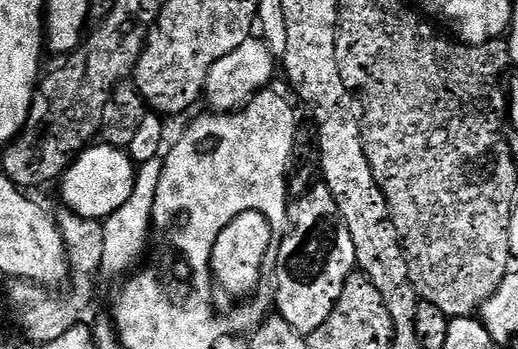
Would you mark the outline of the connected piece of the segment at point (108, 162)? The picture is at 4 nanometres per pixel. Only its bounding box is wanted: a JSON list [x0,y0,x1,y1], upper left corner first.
[58,142,138,221]

